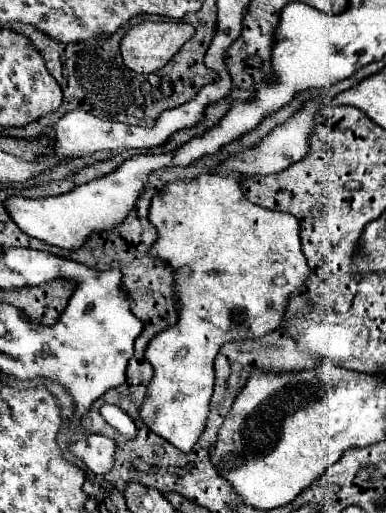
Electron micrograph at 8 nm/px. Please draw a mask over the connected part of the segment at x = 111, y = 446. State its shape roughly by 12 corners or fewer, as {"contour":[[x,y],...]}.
{"contour":[[80,437],[70,451],[92,473],[114,467],[116,441]]}

